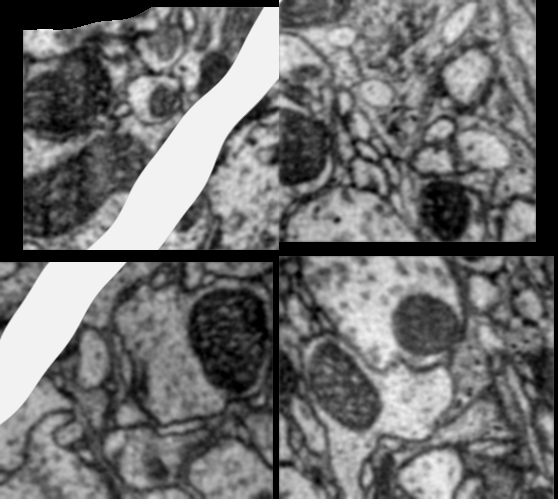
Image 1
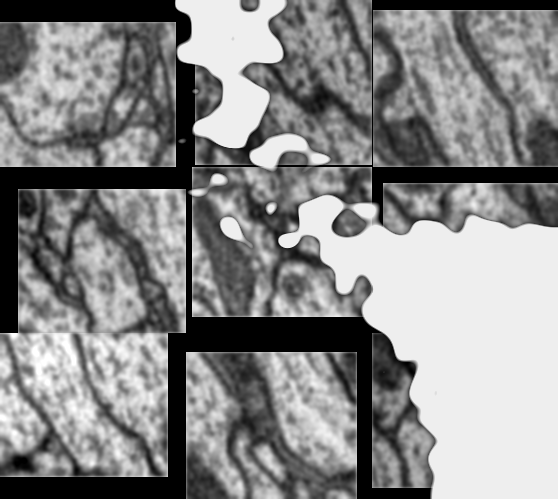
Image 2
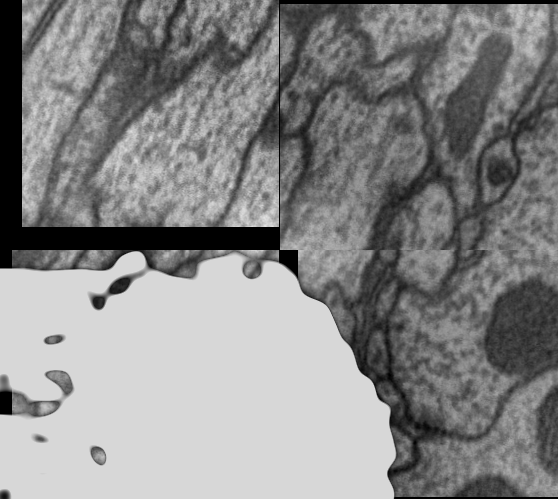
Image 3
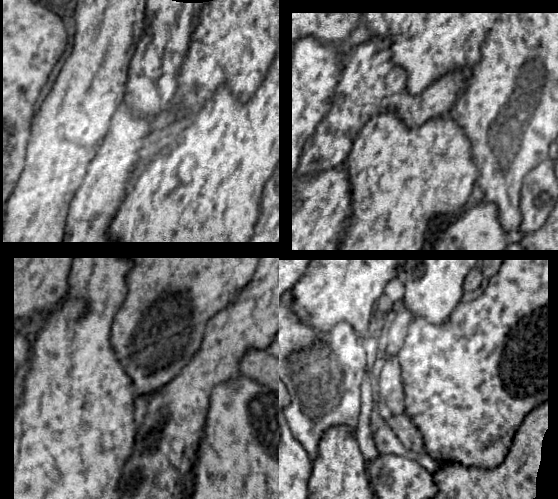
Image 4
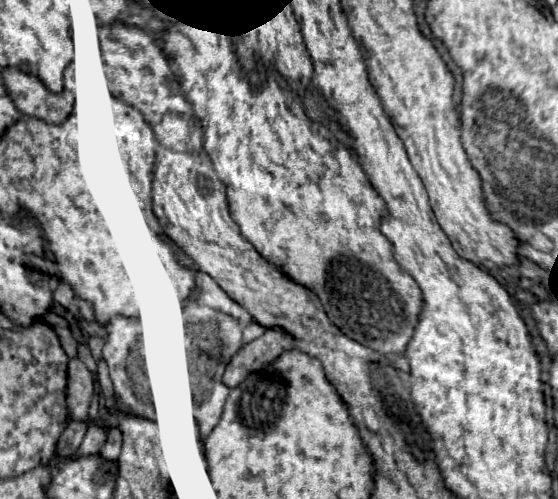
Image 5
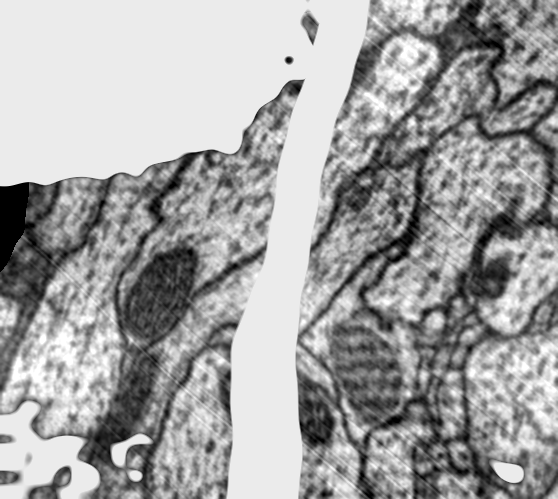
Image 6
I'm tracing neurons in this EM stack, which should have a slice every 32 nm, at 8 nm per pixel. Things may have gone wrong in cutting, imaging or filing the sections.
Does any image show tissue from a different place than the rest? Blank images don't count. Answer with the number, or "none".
1

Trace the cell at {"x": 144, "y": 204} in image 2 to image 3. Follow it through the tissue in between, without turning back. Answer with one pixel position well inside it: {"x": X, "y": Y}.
{"x": 359, "y": 154}

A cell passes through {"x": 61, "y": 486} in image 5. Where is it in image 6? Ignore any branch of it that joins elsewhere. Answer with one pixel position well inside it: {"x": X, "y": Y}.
{"x": 451, "y": 495}

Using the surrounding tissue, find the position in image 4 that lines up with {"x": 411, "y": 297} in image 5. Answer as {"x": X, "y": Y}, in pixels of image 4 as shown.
{"x": 121, "y": 333}

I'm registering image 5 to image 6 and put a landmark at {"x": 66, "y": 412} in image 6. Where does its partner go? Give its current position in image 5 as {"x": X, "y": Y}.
{"x": 470, "y": 417}

